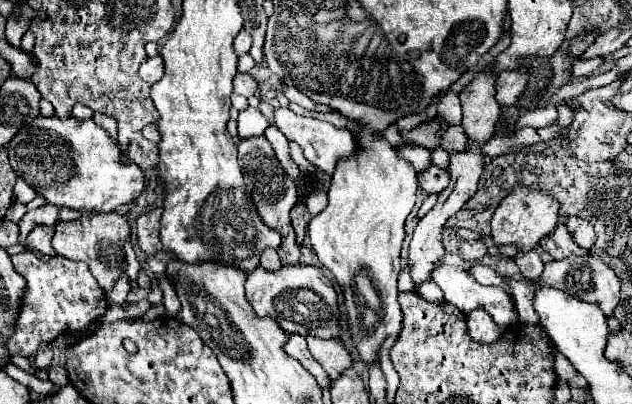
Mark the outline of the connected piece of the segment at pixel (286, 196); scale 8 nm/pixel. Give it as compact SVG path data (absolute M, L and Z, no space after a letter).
M263 135L249 137L239 143L239 165L245 173L247 191L251 193L251 197L255 201L259 217L263 219L263 223L267 227L271 227L273 231L277 231L281 235L281 247L277 249L277 253L283 261L283 265L297 265L299 257L301 257L301 245L295 241L295 231L293 231L291 215L289 215L291 209L295 207L295 203L299 201L299 193L297 193L293 179L279 165L271 143Z

